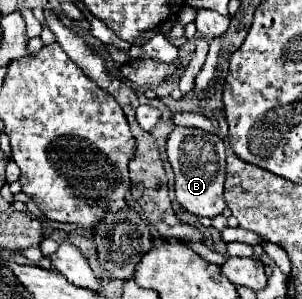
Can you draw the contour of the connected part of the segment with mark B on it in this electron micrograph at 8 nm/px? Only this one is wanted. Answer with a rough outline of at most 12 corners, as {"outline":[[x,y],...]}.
{"outline":[[174,127],[166,143],[176,201],[196,217],[216,217],[226,145]]}

